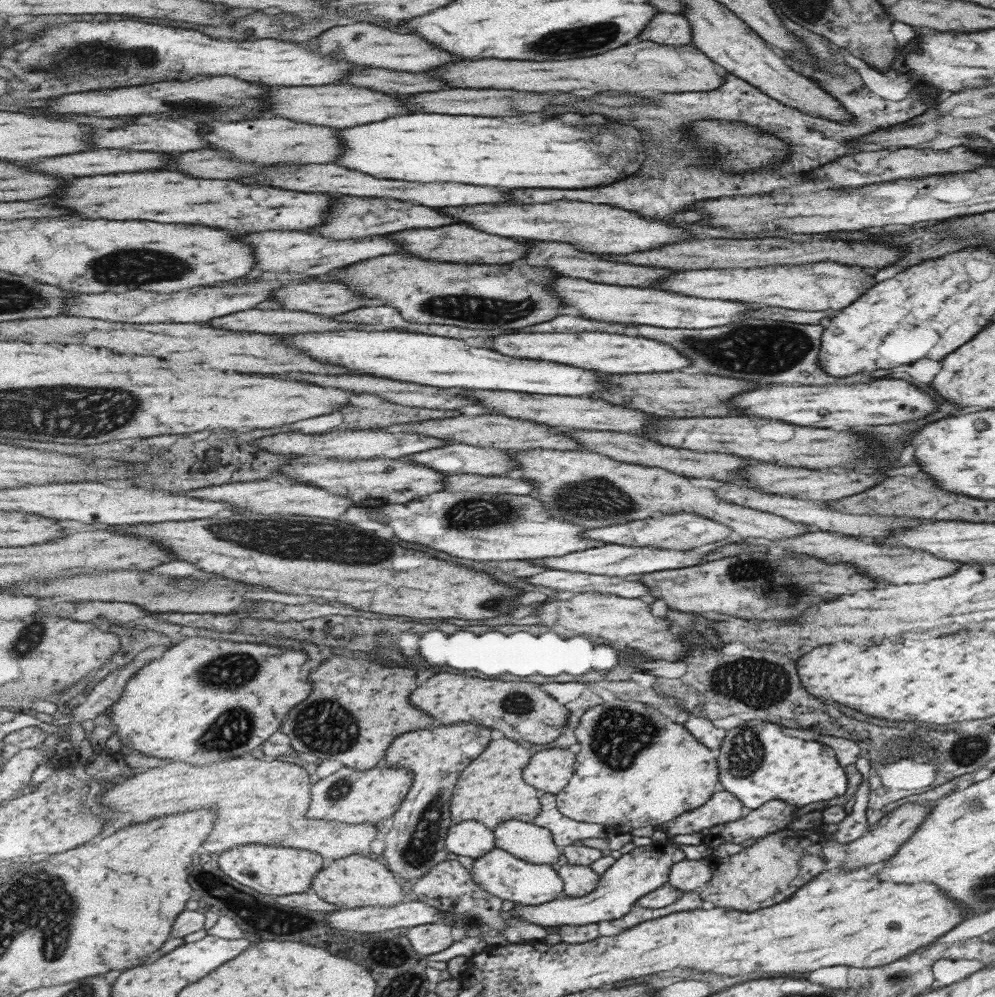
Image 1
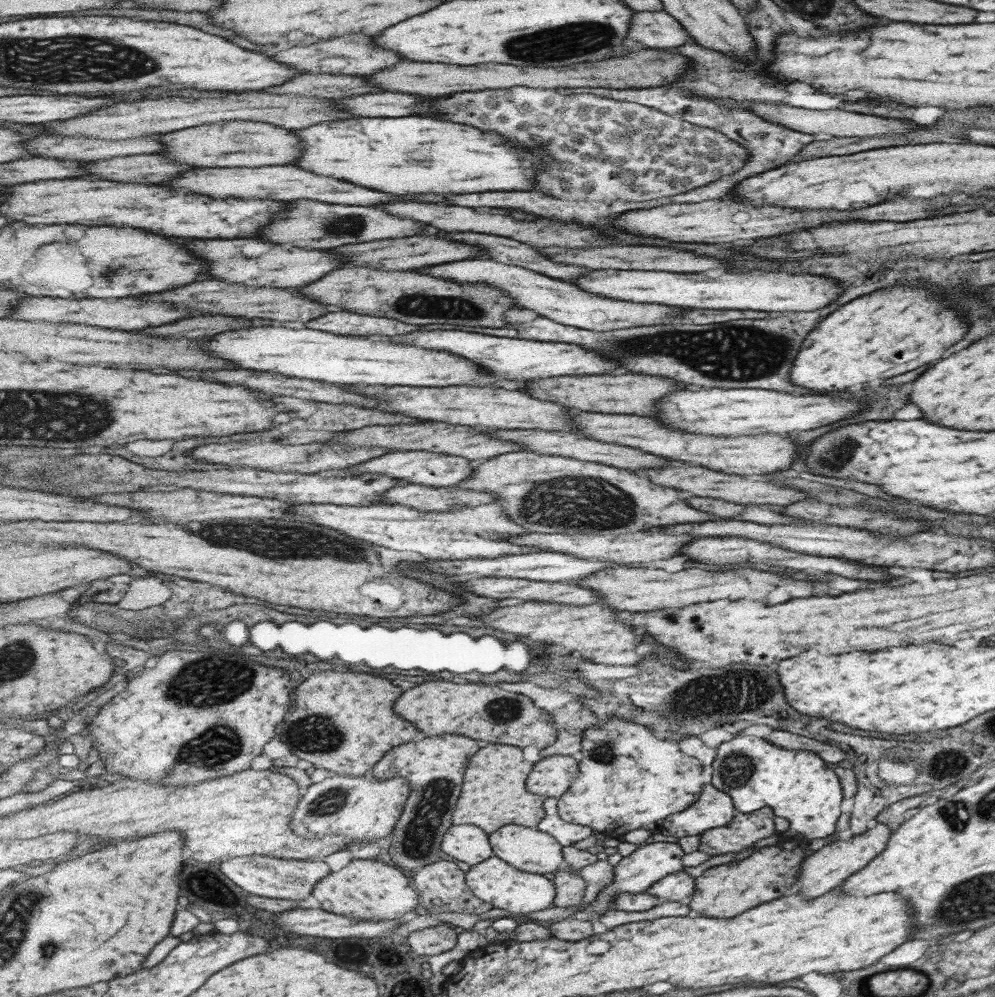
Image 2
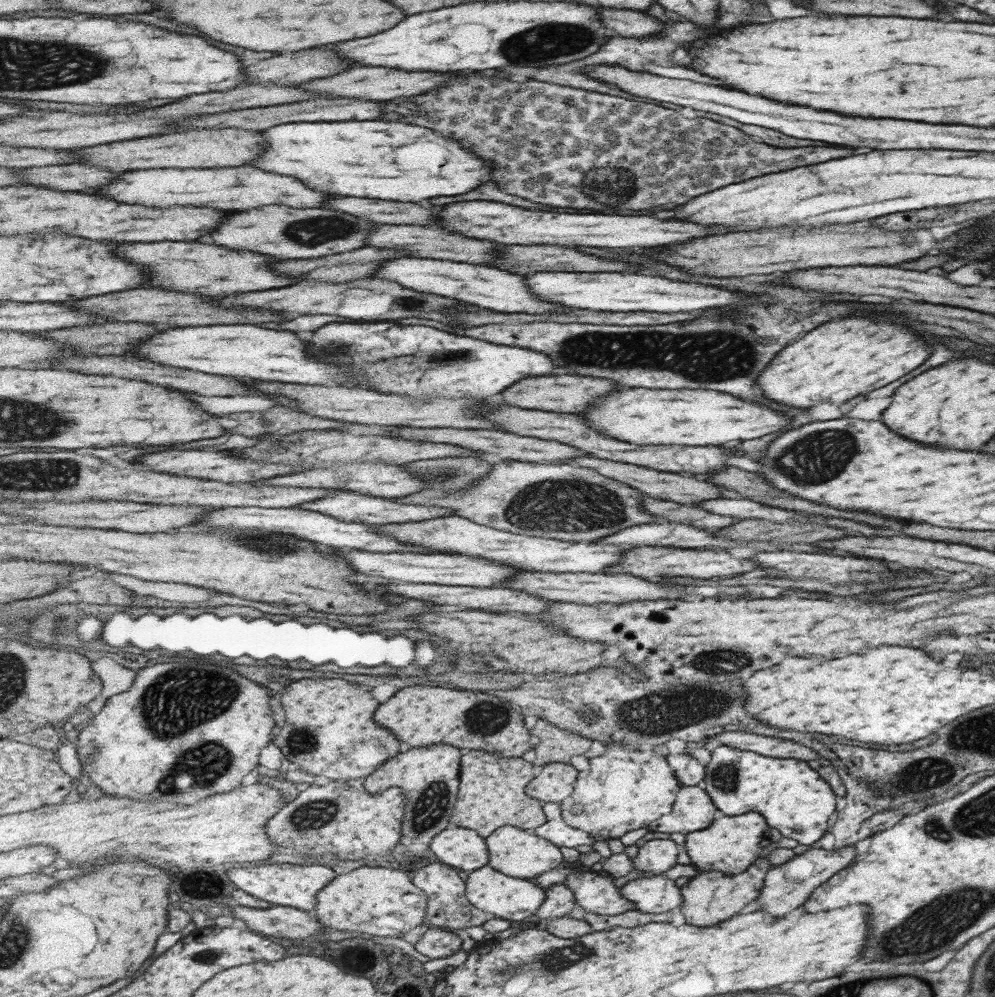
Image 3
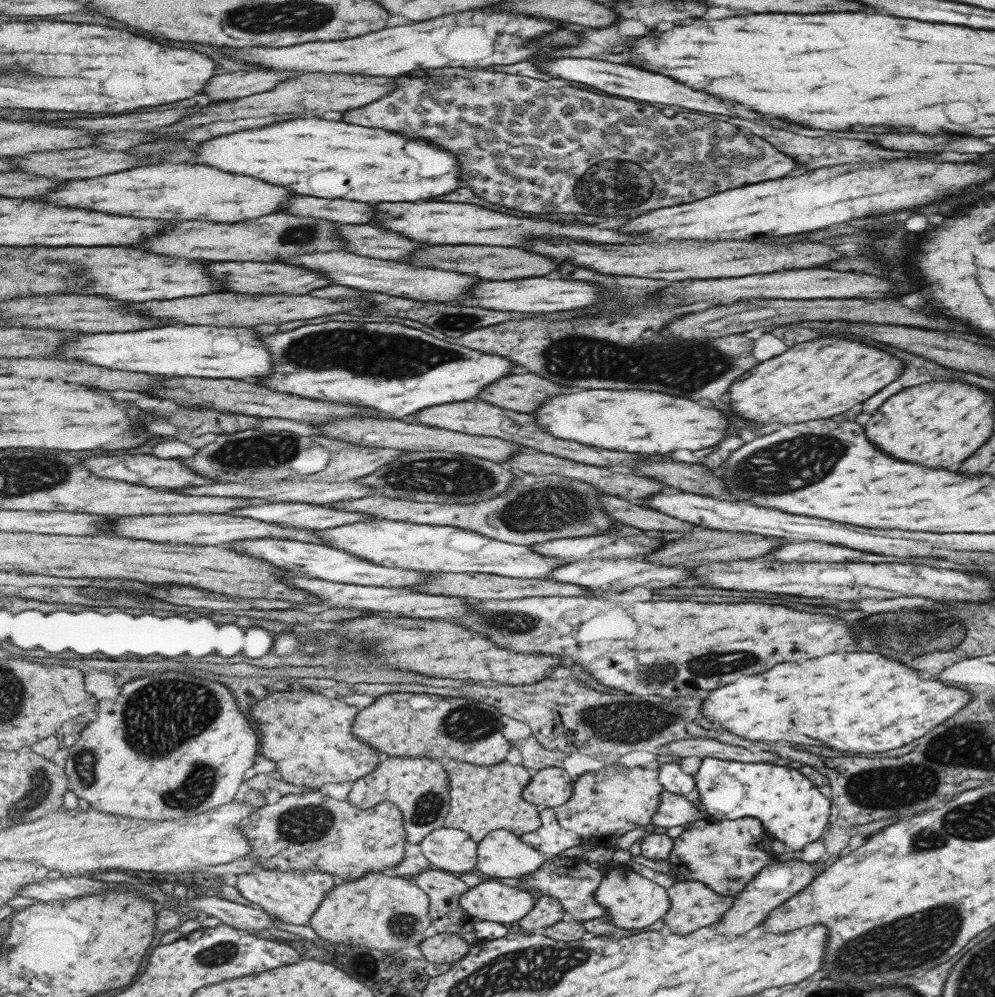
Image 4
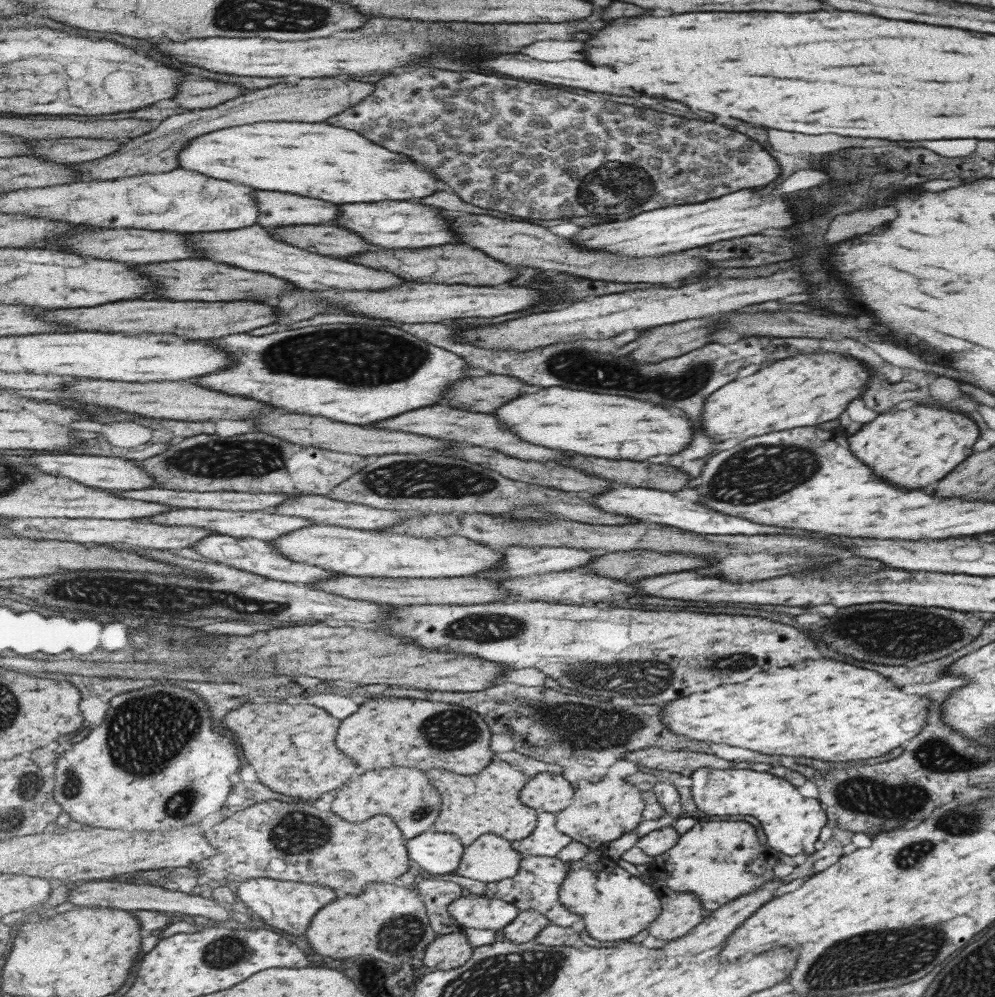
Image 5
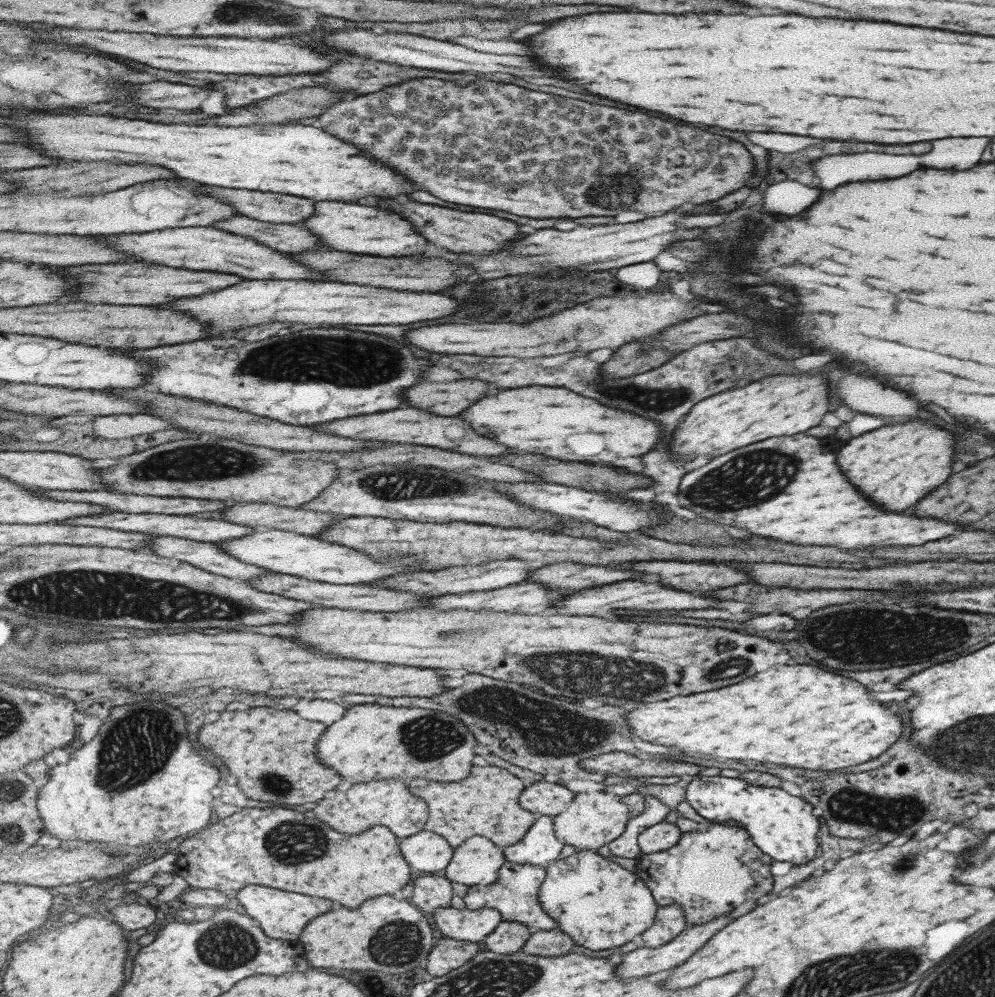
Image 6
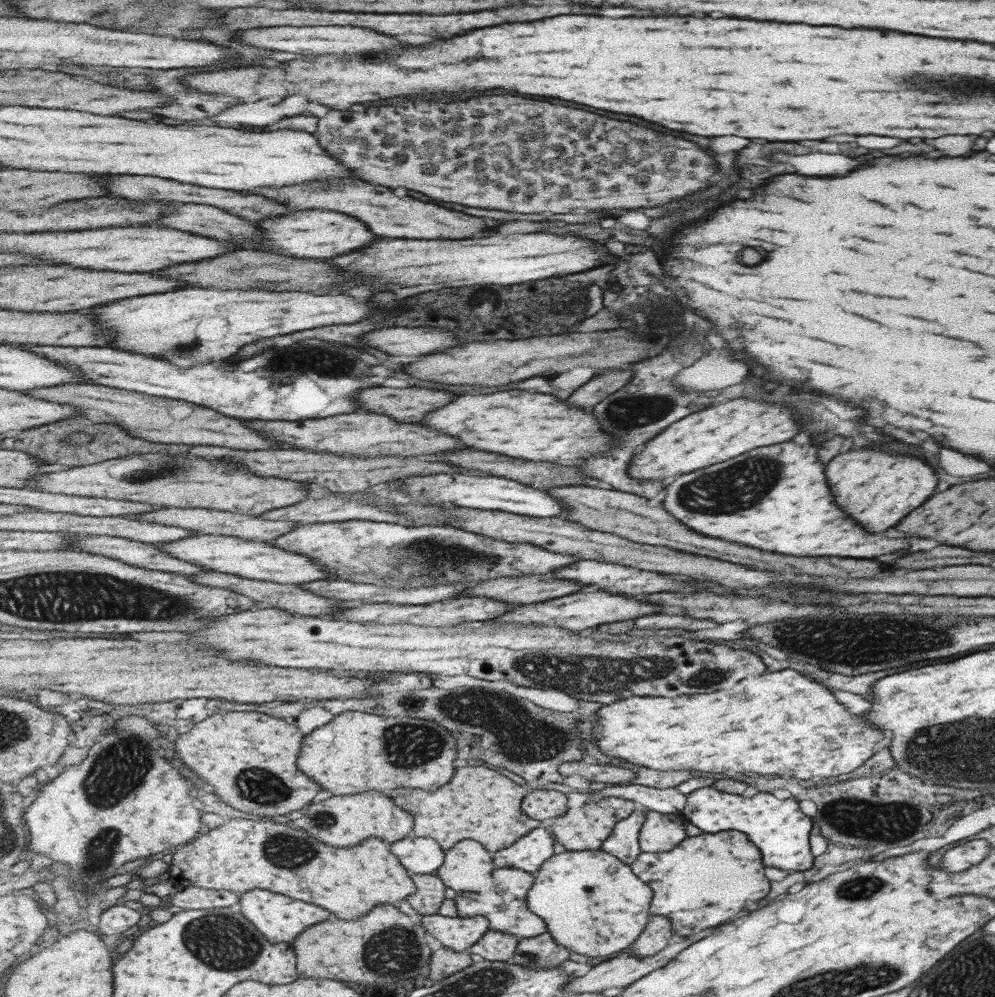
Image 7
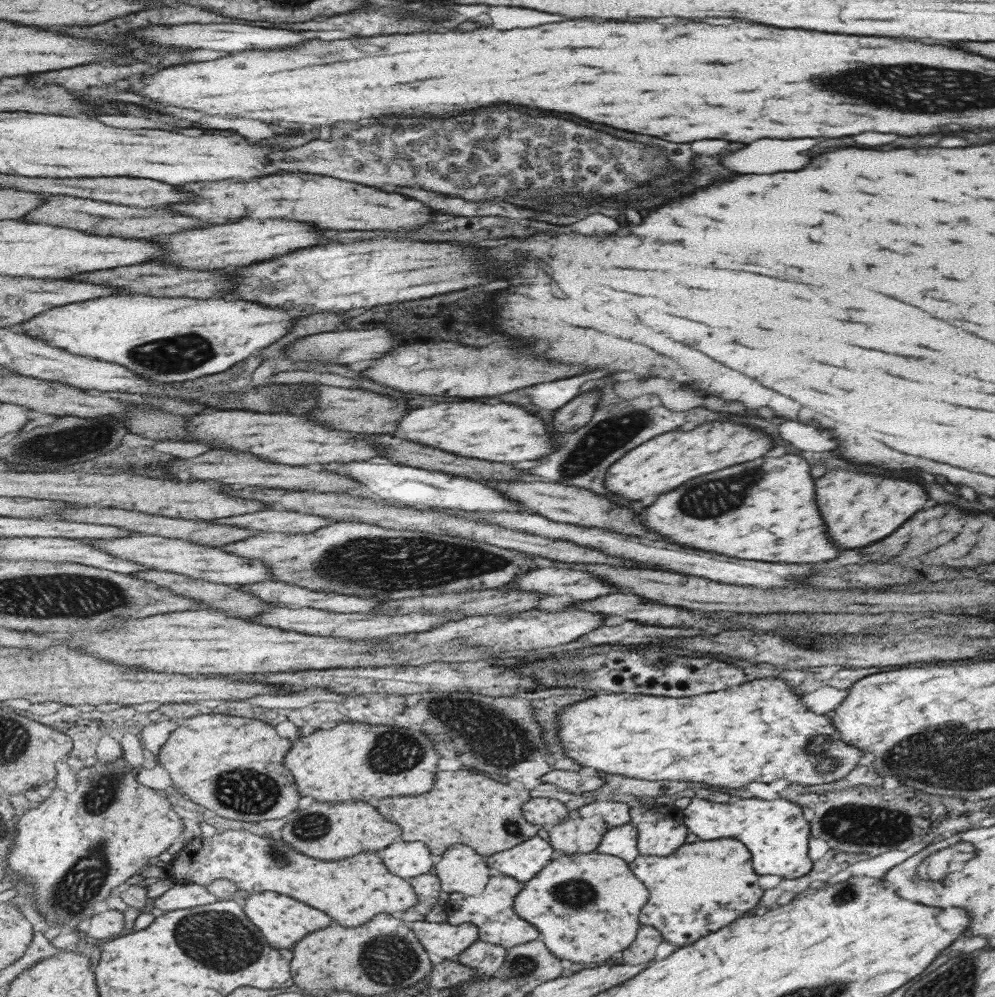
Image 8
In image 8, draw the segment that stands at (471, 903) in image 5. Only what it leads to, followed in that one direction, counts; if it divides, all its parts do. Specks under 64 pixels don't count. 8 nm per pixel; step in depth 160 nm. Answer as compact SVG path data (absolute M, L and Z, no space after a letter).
M415 921L412 927L427 951L444 960L458 958L480 940L479 927L473 923L455 926L448 922Z

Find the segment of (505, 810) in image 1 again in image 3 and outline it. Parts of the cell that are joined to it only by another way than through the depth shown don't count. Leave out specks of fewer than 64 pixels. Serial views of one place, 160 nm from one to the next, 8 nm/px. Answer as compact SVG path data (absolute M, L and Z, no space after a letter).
M485 750L465 751L462 762L463 778L454 816L450 819L452 826L477 830L483 838L487 838L502 826L529 830L547 822L546 803L526 793L527 785L541 774L541 766L525 757L505 758Z

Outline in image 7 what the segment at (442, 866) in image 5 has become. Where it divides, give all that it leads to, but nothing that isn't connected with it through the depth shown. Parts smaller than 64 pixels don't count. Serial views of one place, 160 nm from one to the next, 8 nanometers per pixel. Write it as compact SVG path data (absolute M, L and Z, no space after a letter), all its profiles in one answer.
M412 835L391 845L393 853L412 875L436 874L446 861L446 851L434 838Z

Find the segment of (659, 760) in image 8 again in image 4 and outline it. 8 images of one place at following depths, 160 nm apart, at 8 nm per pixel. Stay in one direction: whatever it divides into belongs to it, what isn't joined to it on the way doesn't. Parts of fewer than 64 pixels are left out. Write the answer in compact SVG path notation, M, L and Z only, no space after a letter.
M843 652L827 654L805 664L783 662L773 666L763 674L740 677L731 684L702 694L700 714L717 722L729 734L747 740L761 742L793 742L807 746L823 746L843 752L885 752L909 744L915 738L921 738L934 726L953 716L957 710L970 701L973 694L955 686L943 686L933 678L921 680L915 670L901 666L899 662L885 660L879 654L869 652Z

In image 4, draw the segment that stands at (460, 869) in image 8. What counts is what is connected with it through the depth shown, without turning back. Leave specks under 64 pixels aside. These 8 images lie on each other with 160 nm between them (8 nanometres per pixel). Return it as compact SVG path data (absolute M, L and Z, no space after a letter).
M497 829L493 833L486 834L481 842L478 842L478 866L476 873L486 878L521 878L526 874L534 873L542 868L549 856L522 840L522 837L514 831Z

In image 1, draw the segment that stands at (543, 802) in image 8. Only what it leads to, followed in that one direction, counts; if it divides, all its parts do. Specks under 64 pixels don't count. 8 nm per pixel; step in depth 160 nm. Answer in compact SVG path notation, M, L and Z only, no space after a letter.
M567 748L537 751L524 770L524 778L541 792L559 794L574 777L578 755Z

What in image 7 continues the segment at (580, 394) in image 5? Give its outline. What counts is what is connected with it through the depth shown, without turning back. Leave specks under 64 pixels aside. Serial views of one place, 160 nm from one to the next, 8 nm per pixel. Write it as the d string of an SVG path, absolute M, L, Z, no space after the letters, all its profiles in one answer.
M509 390L487 396L463 396L447 404L443 410L431 412L423 424L443 434L457 436L471 448L534 461L577 462L579 458L605 452L611 444L609 436L599 432L599 422L593 414L587 414L579 408L569 408L555 396L533 394L525 390Z

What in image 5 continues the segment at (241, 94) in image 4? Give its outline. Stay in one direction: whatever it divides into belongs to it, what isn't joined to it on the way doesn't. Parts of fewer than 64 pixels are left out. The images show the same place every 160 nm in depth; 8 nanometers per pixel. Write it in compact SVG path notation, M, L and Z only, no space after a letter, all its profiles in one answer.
M187 80L179 86L179 94L175 100L183 108L211 108L219 106L225 100L237 98L243 94L243 88L233 84L223 84L215 80Z

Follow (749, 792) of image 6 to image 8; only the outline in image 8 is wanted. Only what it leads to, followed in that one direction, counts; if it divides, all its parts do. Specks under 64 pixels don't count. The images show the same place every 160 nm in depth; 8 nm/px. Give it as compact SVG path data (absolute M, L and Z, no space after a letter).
M693 797L681 812L682 823L688 832L695 834L699 840L734 838L742 842L750 852L755 874L794 879L812 869L812 860L808 857L810 826L795 803L780 797L773 800L733 797L728 802L733 804L713 804L713 801Z

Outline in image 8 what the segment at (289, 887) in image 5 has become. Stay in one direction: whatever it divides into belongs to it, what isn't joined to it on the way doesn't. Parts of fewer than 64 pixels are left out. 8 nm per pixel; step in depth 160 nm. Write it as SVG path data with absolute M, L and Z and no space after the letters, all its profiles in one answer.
M262 892L250 894L243 901L247 917L251 919L266 935L267 940L275 948L293 948L299 940L303 940L307 934L331 926L331 916L327 916L321 910L315 910L305 902L276 892Z

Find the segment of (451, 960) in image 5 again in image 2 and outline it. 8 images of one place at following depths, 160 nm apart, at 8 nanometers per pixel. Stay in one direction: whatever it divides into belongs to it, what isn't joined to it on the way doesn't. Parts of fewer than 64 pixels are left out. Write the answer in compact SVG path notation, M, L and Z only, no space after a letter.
M451 924L413 931L408 935L412 949L421 956L437 956L453 950L458 945L460 931Z

